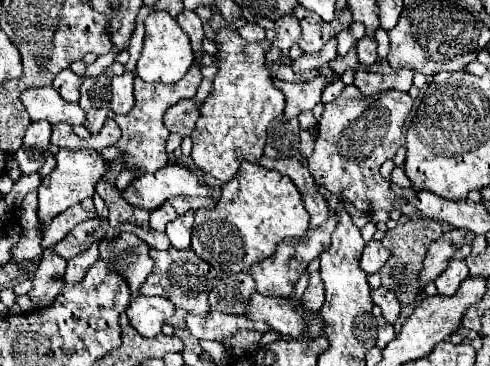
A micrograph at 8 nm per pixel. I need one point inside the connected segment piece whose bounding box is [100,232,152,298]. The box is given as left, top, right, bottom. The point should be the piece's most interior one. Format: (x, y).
(128, 256)

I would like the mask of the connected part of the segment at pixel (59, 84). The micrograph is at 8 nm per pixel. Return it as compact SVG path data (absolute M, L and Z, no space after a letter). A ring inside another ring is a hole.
M72 70L60 72L60 74L54 78L54 82L52 82L52 86L54 86L54 88L60 92L60 96L62 96L64 100L68 100L68 102L76 102L76 100L80 98L80 84L82 84L82 78L76 76Z

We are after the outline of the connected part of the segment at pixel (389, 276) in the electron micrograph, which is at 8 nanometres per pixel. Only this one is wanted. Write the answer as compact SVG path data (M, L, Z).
M406 218L402 222L398 220L398 226L394 230L388 230L386 236L382 238L382 244L392 252L386 266L380 270L382 286L392 290L396 294L396 298L400 300L400 304L406 306L406 308L402 308L400 318L408 318L408 314L412 312L412 308L408 308L408 306L414 302L420 302L420 298L424 296L424 290L418 284L418 272L422 270L422 260L424 260L428 246L440 236L442 236L442 224L438 220Z

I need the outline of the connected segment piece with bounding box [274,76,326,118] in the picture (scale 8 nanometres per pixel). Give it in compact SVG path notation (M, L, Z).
M318 76L316 80L310 82L300 82L300 84L290 84L282 80L274 80L276 88L280 88L286 96L286 108L284 116L286 118L296 118L304 110L312 110L316 104L320 104L320 94L326 86L326 78Z

